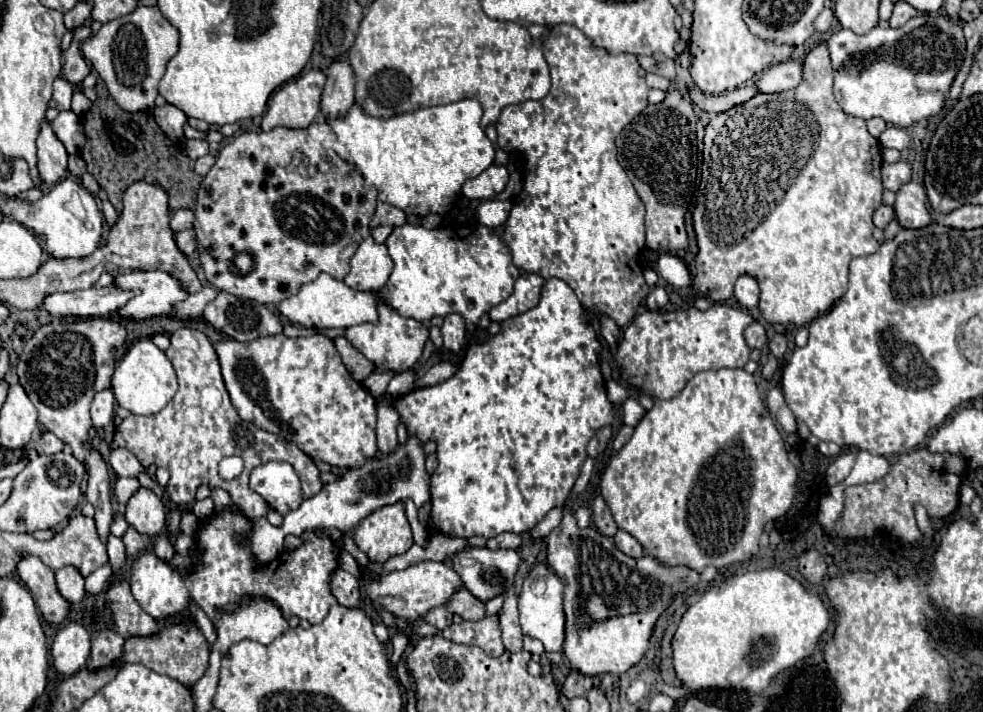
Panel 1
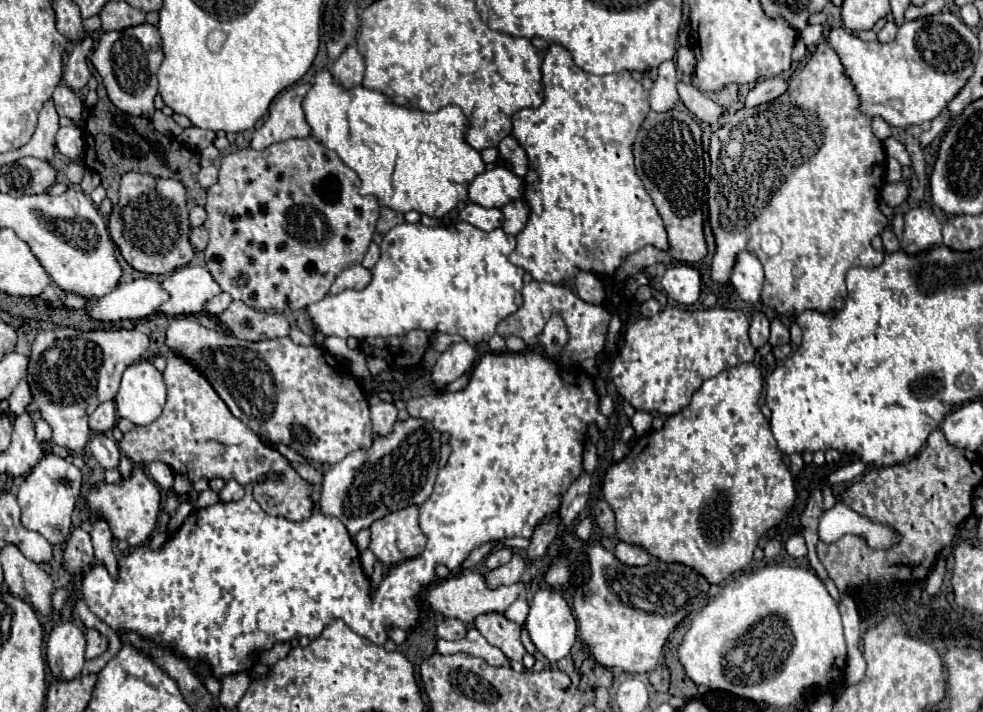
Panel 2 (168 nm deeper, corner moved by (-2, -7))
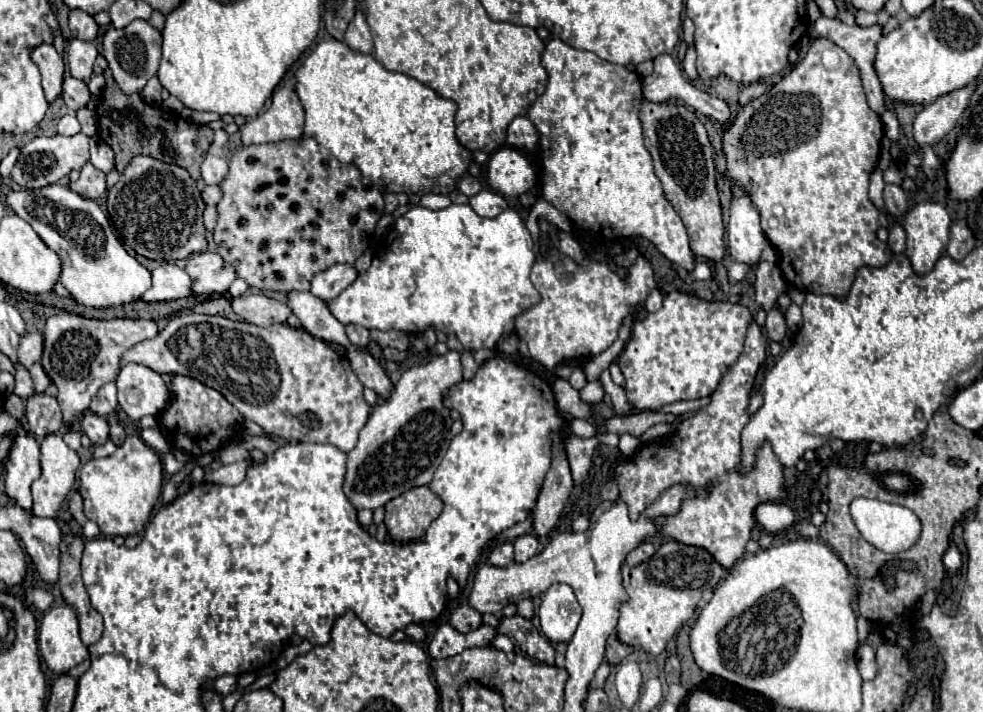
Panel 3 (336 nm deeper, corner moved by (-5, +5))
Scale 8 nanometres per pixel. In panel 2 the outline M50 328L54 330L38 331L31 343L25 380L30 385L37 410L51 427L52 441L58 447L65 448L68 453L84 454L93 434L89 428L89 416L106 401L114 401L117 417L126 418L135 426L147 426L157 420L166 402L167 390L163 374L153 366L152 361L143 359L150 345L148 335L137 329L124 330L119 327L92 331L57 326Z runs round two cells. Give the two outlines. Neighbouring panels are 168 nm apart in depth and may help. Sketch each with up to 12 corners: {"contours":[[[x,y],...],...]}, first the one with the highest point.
{"contours":[[[50,327],[25,380],[52,441],[84,454],[89,416],[148,350],[137,329]],[[141,359],[123,372],[117,417],[147,426],[160,416],[163,374]]]}

